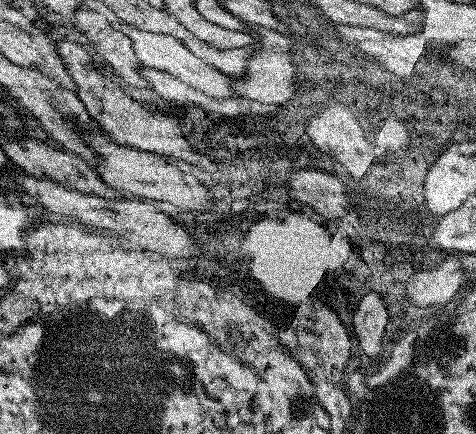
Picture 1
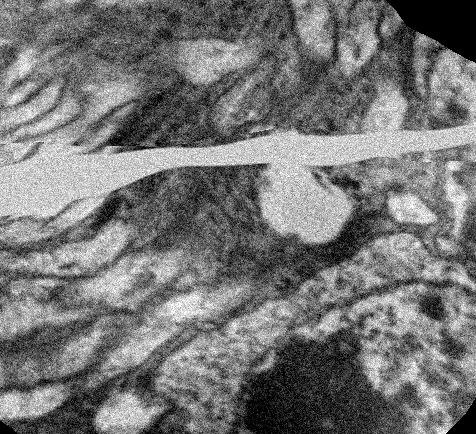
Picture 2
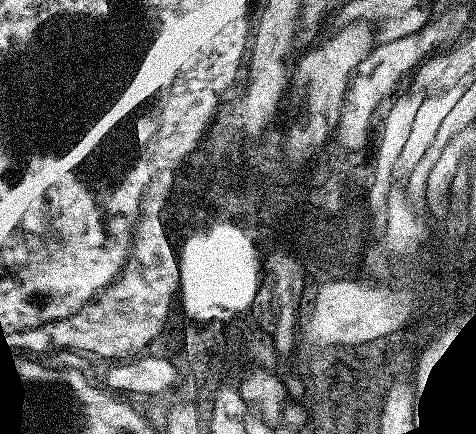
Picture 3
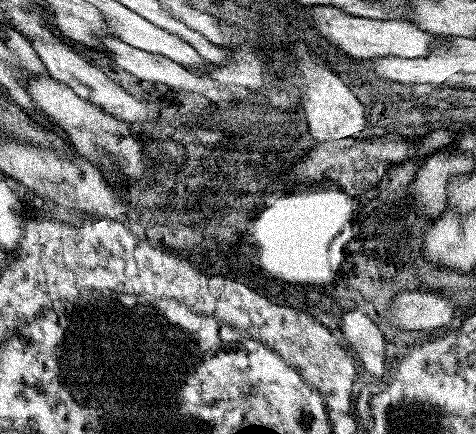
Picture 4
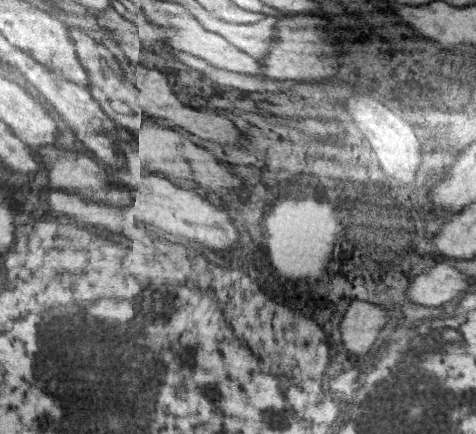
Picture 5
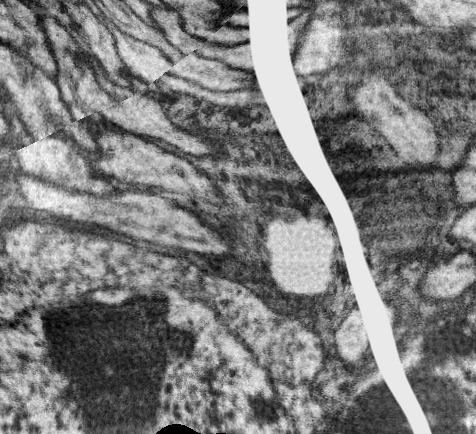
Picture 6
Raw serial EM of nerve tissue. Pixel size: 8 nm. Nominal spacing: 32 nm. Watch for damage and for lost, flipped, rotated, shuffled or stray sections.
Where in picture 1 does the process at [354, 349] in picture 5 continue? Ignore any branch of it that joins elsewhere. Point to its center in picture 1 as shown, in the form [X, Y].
[371, 320]

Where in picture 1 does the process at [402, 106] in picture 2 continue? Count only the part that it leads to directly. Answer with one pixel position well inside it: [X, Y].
[436, 287]

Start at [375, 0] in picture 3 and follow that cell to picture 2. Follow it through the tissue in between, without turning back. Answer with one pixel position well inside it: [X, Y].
[28, 302]

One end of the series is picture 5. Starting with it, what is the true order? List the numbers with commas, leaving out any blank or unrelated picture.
5, 6, 1, 2, 3, 4

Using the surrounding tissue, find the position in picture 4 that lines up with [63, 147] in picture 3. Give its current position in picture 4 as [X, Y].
[171, 384]

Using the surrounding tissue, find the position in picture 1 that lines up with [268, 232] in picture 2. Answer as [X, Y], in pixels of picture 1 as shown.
[239, 237]

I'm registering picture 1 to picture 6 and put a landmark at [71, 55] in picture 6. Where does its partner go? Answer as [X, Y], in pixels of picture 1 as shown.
[94, 73]

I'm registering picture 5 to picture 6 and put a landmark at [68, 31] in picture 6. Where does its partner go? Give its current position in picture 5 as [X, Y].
[90, 36]

